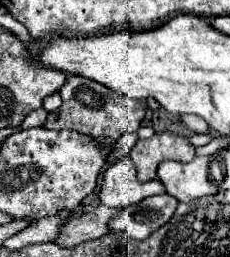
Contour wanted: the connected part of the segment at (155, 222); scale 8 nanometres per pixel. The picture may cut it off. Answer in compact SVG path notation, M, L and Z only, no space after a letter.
M156 195L156 197L146 197L138 205L130 205L122 209L118 217L110 221L110 229L120 229L126 231L134 239L146 239L152 231L162 227L176 211L178 199L172 195Z

